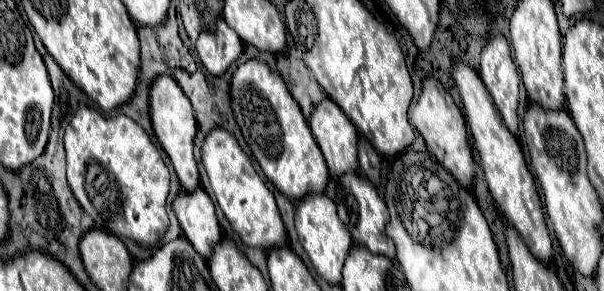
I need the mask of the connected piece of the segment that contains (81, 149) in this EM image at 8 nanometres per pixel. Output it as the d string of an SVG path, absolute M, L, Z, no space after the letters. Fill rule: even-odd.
M81 104L69 122L63 140L67 152L67 182L81 208L95 220L95 226L119 238L131 238L141 246L153 246L169 226L165 210L169 194L169 170L145 130L129 116L105 118L95 108Z

